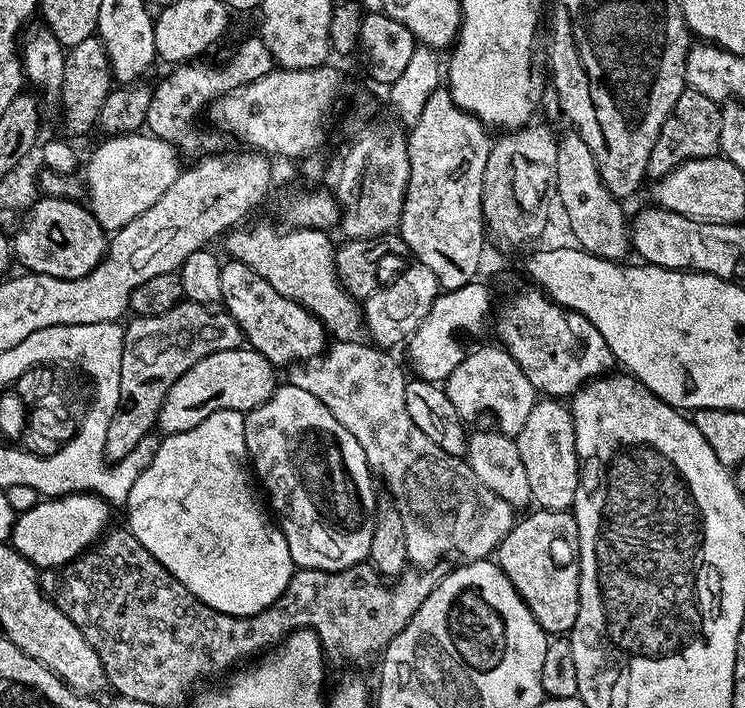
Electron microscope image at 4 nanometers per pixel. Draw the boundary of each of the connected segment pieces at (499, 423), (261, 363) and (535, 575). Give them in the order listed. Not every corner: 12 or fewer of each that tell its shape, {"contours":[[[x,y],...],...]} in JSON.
{"contours":[[[503,347],[480,348],[449,374],[460,419],[493,416],[515,438],[538,393]],[[247,346],[194,362],[166,394],[159,431],[247,414],[277,369]],[[529,511],[500,569],[549,634],[580,616],[571,511]]]}

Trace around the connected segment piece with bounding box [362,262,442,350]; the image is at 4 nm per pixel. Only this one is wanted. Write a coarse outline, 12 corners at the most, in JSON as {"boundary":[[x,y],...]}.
{"boundary":[[418,262],[363,301],[379,347],[403,345],[442,289]]}

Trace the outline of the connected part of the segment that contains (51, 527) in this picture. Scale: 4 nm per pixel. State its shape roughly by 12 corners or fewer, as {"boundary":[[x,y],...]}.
{"boundary":[[96,495],[41,499],[12,547],[40,570],[77,560],[109,527]]}

